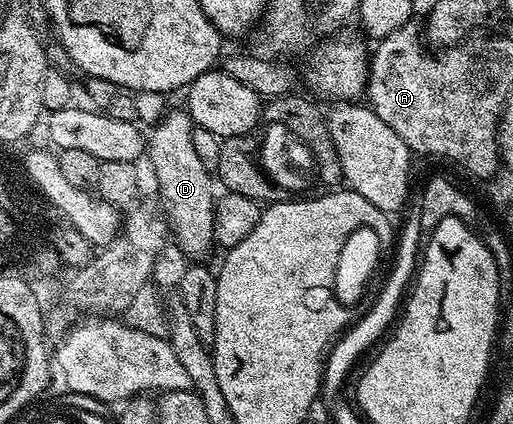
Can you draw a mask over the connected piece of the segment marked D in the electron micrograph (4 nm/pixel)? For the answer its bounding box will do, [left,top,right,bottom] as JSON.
[147,110,215,257]

